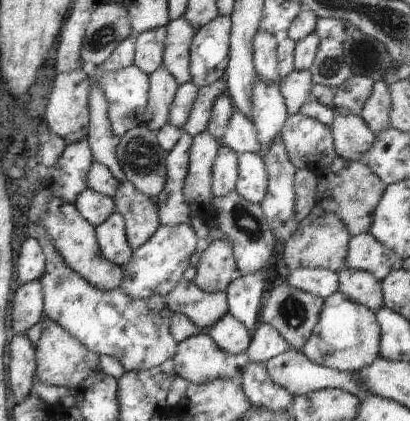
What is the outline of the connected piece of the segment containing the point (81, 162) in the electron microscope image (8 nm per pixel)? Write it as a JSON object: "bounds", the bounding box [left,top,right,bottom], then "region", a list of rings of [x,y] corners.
{"bounds":[47,139,93,204],"region":[[[86,139],[67,143],[58,162],[48,169],[47,182],[54,197],[74,204],[78,195],[87,189],[87,178],[93,154]]]}

